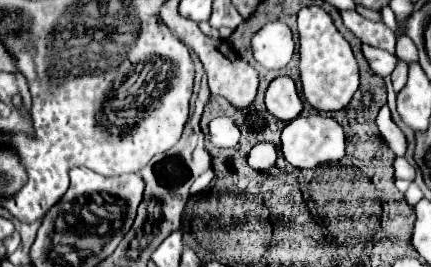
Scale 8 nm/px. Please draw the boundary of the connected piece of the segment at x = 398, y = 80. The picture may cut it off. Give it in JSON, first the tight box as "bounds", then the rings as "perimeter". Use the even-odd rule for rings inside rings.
{"bounds":[392,61,408,93],"perimeter":[[[400,61],[398,65],[396,65],[396,71],[392,73],[392,87],[394,87],[394,91],[398,93],[404,85],[406,85],[406,71],[408,71],[408,65],[404,63],[404,61]]]}

